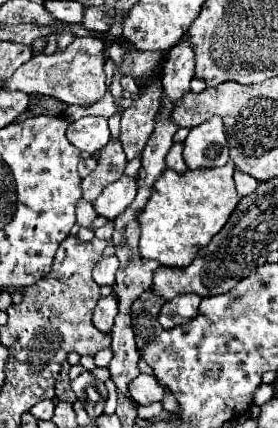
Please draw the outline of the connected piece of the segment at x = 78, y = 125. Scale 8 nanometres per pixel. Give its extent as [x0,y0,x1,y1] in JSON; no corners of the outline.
[67,116,109,154]

